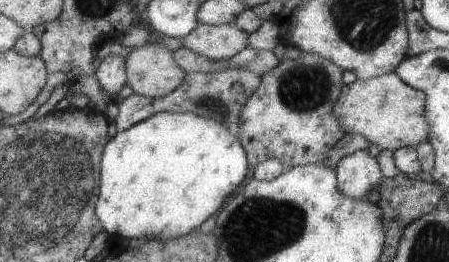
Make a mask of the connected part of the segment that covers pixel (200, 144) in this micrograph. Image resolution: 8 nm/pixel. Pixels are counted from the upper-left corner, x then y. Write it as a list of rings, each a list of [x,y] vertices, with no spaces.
[[[157,112],[131,129],[117,132],[108,141],[101,166],[102,184],[96,214],[109,235],[120,235],[129,240],[183,237],[198,229],[222,208],[230,194],[236,193],[234,190],[250,172],[248,163],[247,150],[240,136],[218,119],[189,112]]]

